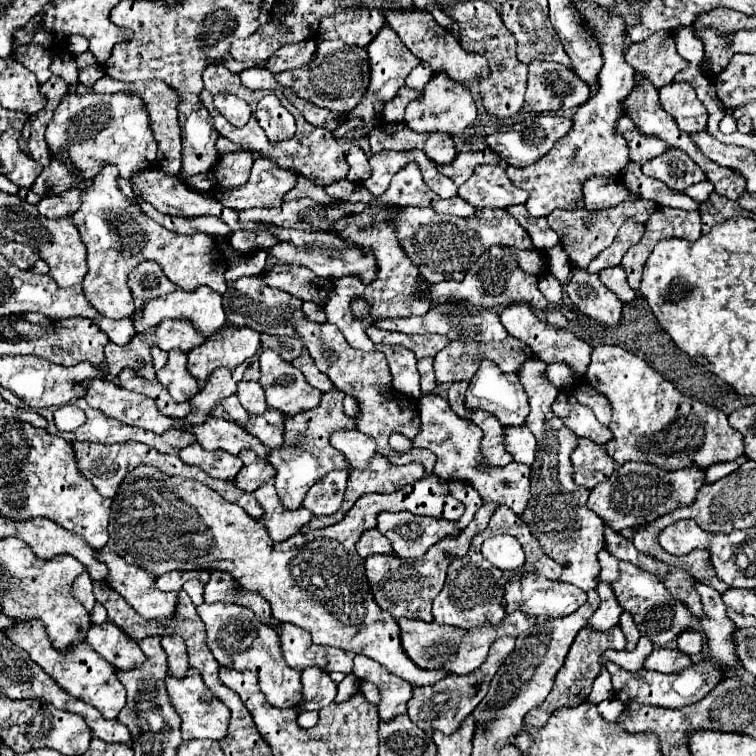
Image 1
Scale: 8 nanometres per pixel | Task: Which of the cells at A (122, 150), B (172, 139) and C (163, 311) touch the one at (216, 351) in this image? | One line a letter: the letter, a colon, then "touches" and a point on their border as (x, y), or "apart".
A: apart
B: apart
C: touches (217, 331)

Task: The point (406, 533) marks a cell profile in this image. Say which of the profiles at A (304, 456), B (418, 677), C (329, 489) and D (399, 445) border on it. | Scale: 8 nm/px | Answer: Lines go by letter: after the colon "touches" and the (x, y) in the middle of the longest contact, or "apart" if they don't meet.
A: apart
B: touches (412, 512)
C: apart
D: apart

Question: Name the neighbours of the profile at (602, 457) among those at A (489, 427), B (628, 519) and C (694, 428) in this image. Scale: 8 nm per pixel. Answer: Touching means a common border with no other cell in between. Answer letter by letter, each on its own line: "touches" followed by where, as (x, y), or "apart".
A: apart
B: touches (605, 479)
C: touches (609, 455)

